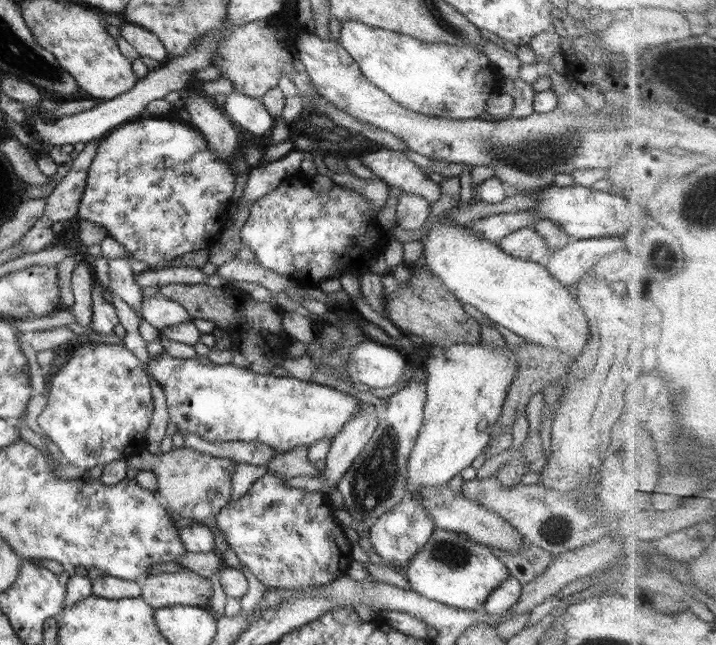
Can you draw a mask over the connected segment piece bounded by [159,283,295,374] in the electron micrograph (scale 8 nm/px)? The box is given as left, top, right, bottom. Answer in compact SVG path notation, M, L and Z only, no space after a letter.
M204 283L165 284L164 286L159 286L159 294L181 304L188 311L188 315L190 315L192 320L210 320L210 322L214 322L215 327L227 327L226 332L232 340L230 349L233 350L233 361L231 363L234 366L250 369L260 374L271 374L272 368L281 366L281 362L284 359L288 359L286 350L295 340L288 337L288 334L284 332L284 327L282 327L283 311L277 305L273 306L269 302L258 302L248 294L230 285L218 289Z

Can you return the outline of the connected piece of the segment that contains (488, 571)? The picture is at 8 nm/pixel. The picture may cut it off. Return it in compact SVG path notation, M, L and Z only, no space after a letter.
M435 528L430 540L407 562L403 574L414 592L430 600L478 611L491 592L508 578L509 570L488 546L470 542L461 533Z

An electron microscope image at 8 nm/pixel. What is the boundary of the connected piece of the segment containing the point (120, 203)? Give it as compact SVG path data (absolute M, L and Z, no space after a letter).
M148 115L145 118L140 118L140 120L130 120L113 129L100 143L87 174L86 187L78 206L77 218L92 222L106 229L108 236L111 236L116 242L124 246L126 252L128 252L128 257L144 262L148 269L166 267L170 261L188 252L209 248L217 240L226 220L228 220L231 206L230 199L232 199L232 194L234 189L236 189L235 174L232 172L229 163L214 158L214 156L215 154L209 150L202 133L189 123L181 121L181 119L171 119L167 115L162 117Z

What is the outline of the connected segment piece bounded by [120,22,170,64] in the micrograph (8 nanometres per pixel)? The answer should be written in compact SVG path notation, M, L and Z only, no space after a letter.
M123 22L120 30L122 38L136 48L136 52L141 56L148 56L148 58L158 60L162 64L170 58L169 52L152 31L137 24L126 22Z

